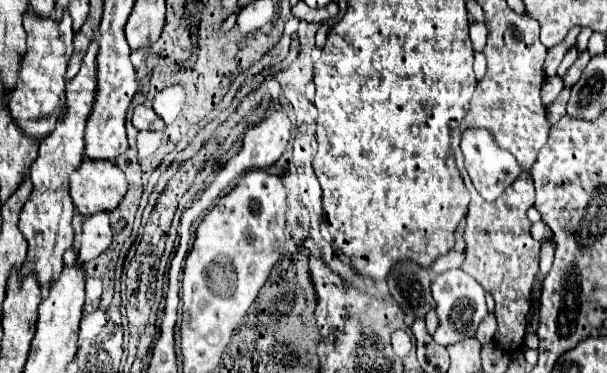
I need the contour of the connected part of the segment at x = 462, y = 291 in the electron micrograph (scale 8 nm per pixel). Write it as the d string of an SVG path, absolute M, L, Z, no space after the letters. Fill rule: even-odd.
M451 269L451 271L441 273L439 277L433 279L431 291L433 291L433 299L437 303L435 311L437 311L437 317L439 317L439 327L433 335L433 339L439 345L449 347L449 345L465 341L469 337L475 337L475 331L477 331L479 323L487 315L487 303L485 303L483 287L473 277L463 273L461 269Z

